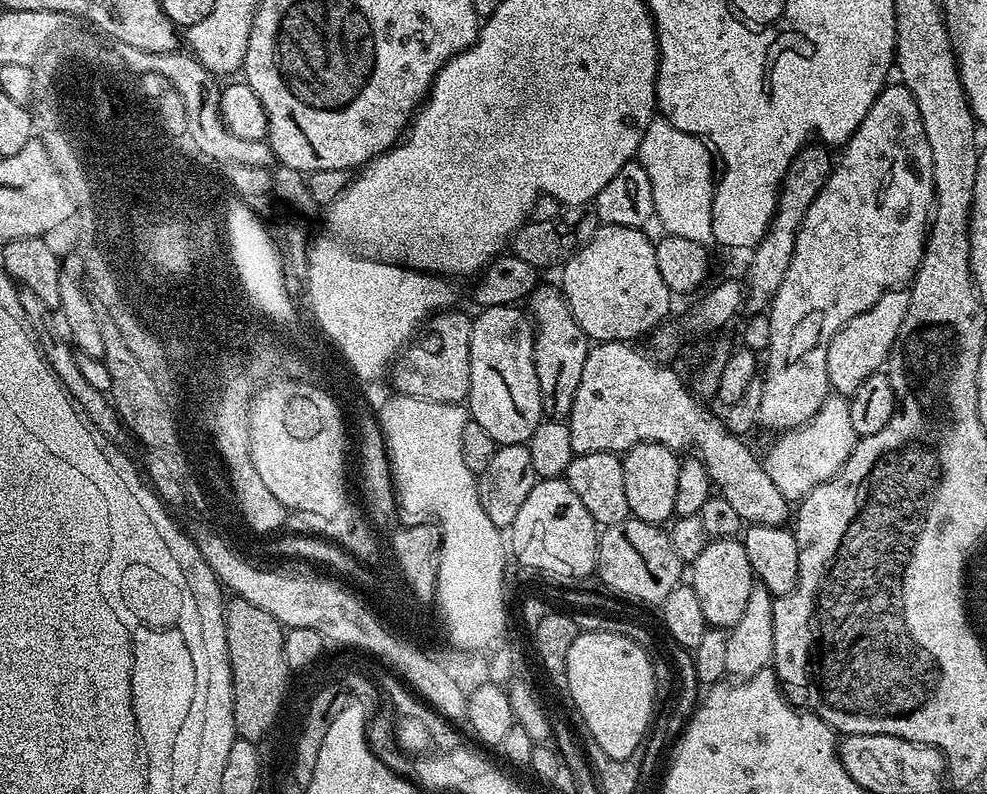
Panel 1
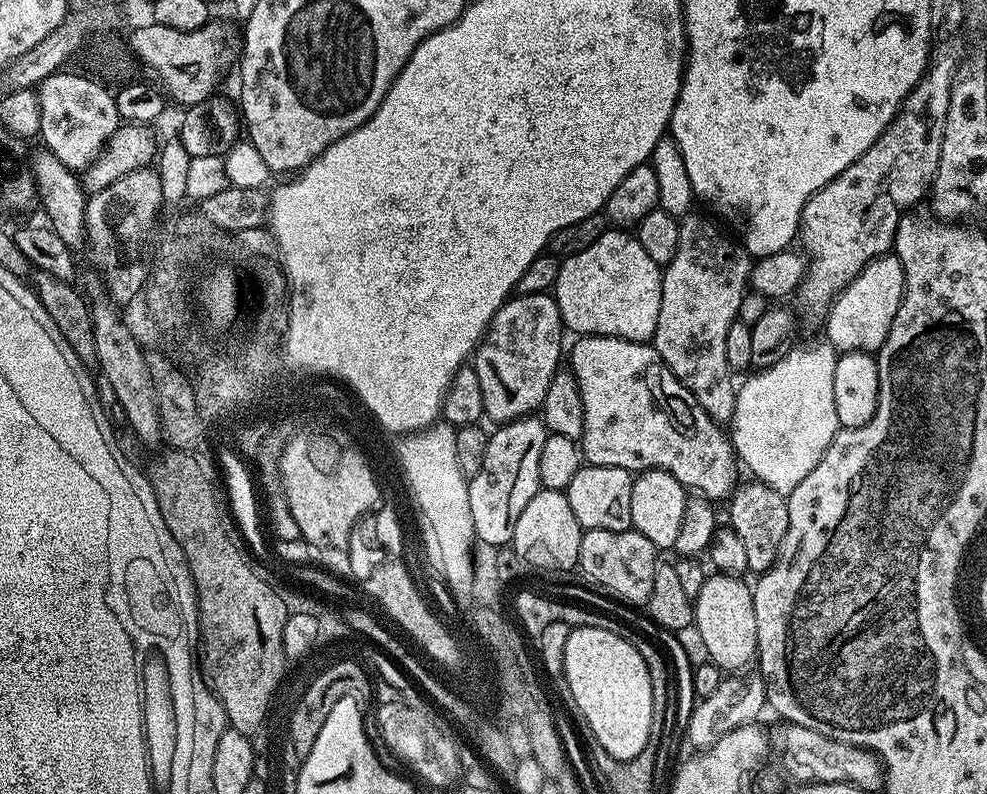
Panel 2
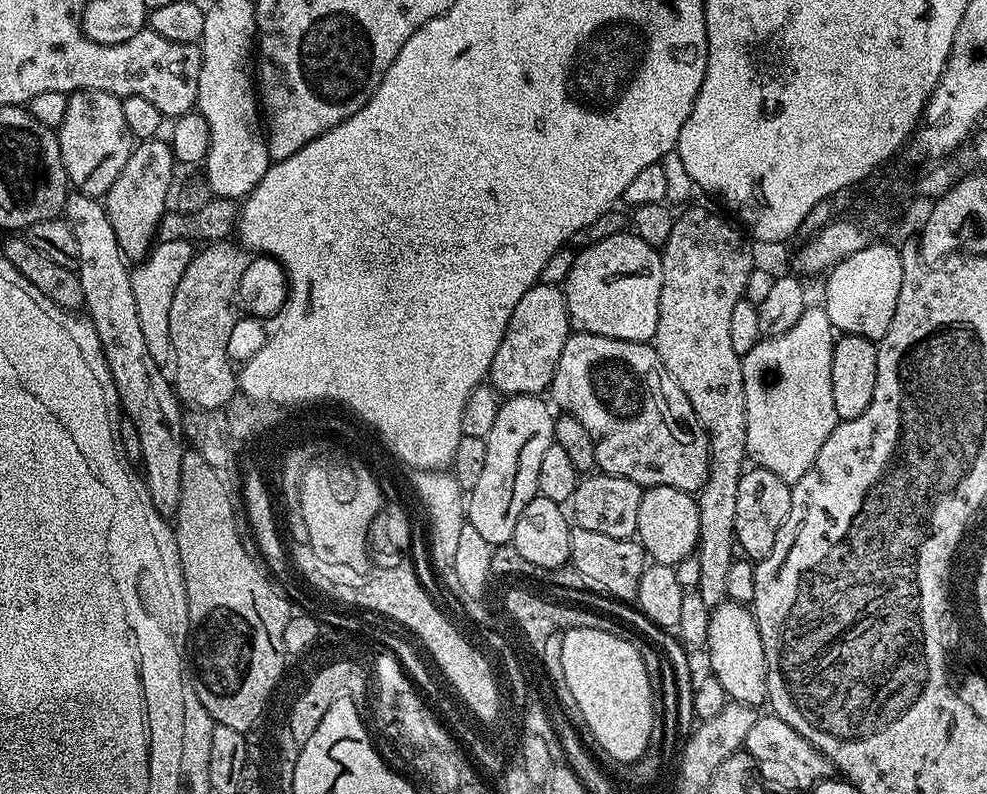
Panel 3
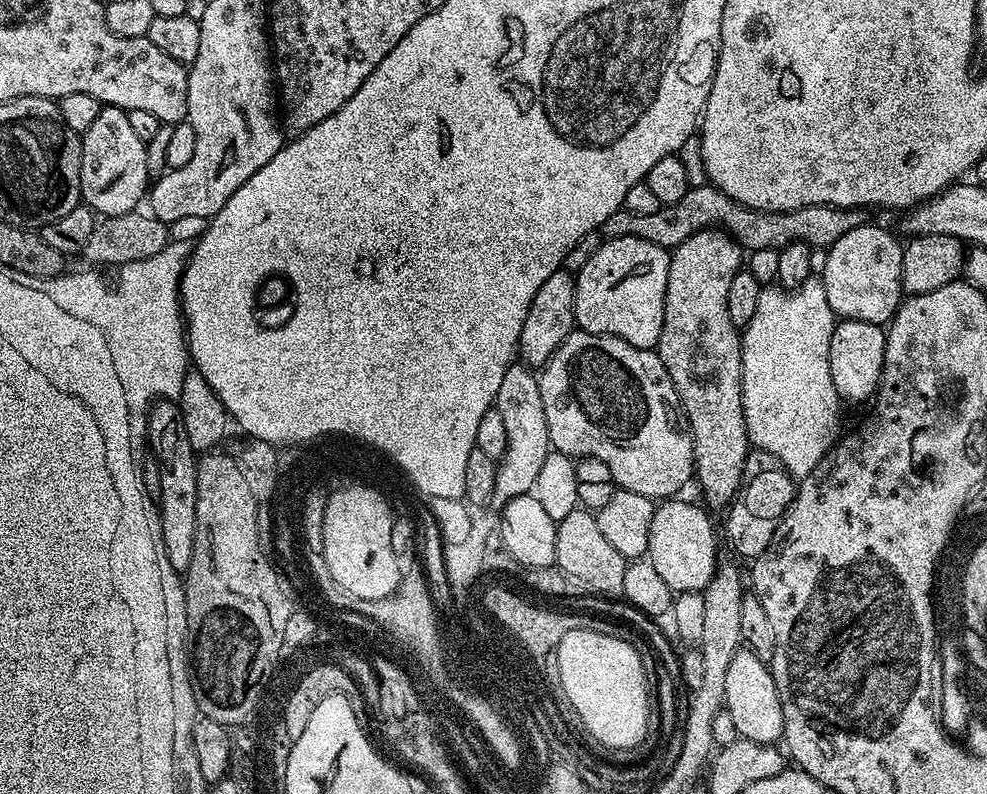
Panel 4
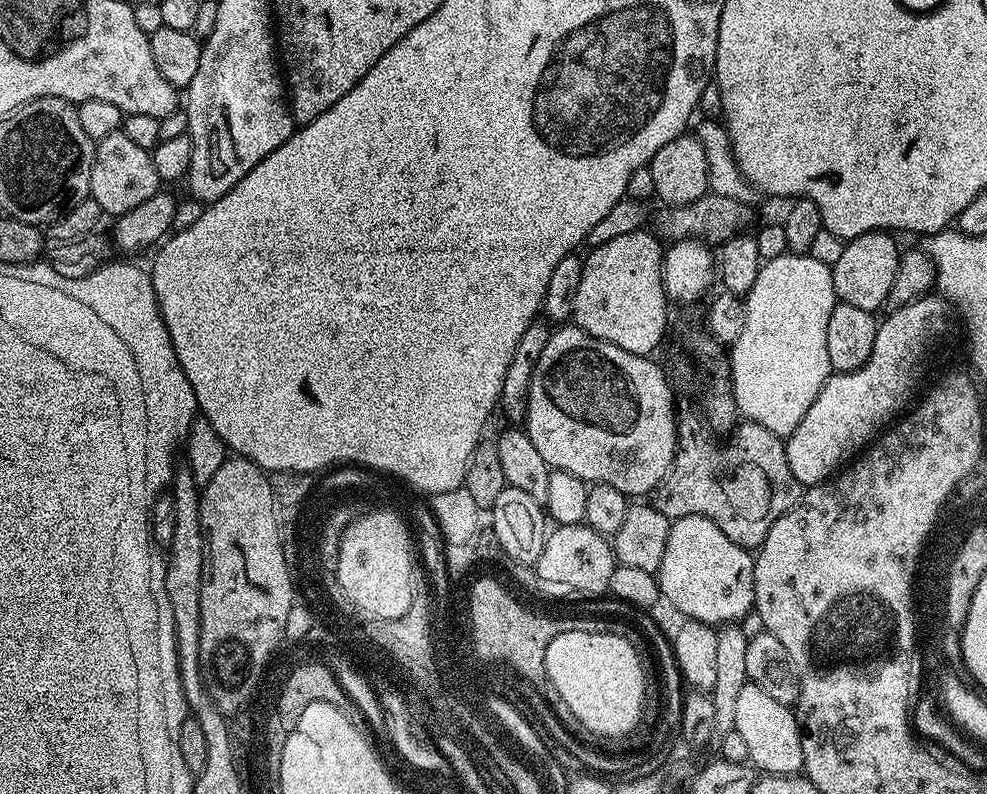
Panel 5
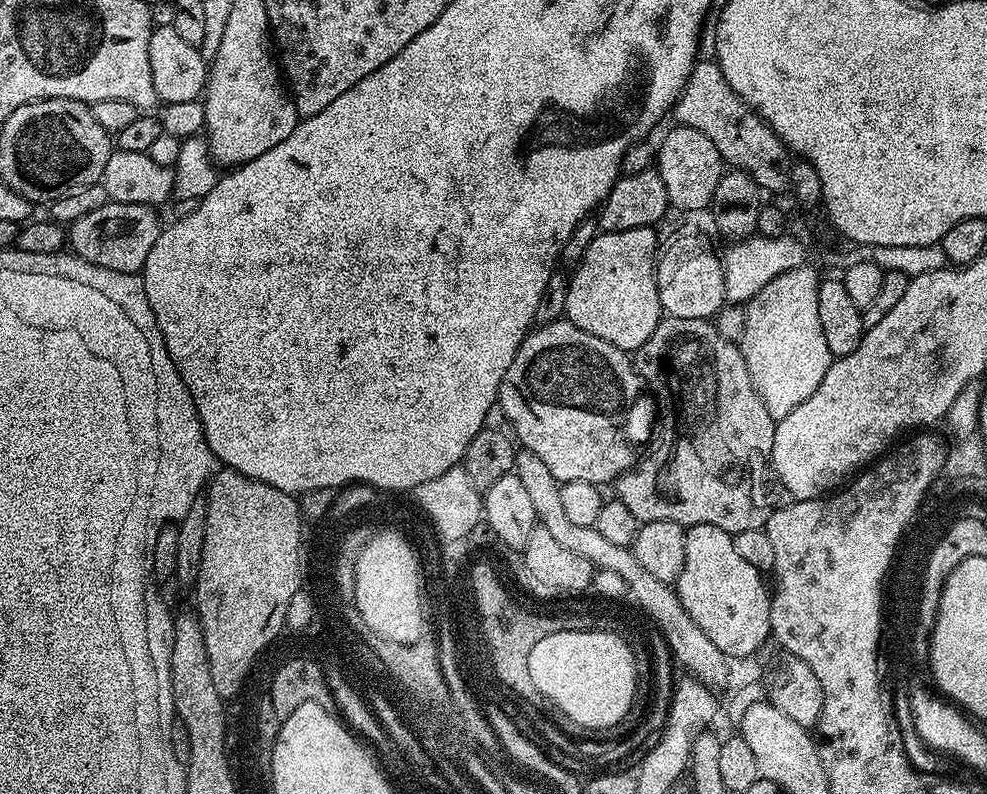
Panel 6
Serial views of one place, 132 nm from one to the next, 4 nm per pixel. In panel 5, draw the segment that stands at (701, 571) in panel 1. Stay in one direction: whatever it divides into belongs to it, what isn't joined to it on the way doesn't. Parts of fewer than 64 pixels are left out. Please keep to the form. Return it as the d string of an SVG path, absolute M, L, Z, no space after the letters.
M751 682L744 684L734 705L734 730L742 734L748 747L748 760L761 773L770 776L794 776L804 767L800 725L795 711L782 702L774 702L766 690Z

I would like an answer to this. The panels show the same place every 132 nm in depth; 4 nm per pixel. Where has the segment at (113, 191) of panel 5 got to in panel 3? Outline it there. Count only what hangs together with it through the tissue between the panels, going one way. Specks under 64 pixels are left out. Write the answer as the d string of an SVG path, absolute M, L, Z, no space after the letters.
M102 90L71 93L58 135L69 185L79 195L104 198L125 169L134 147L134 138L122 115L121 97Z

